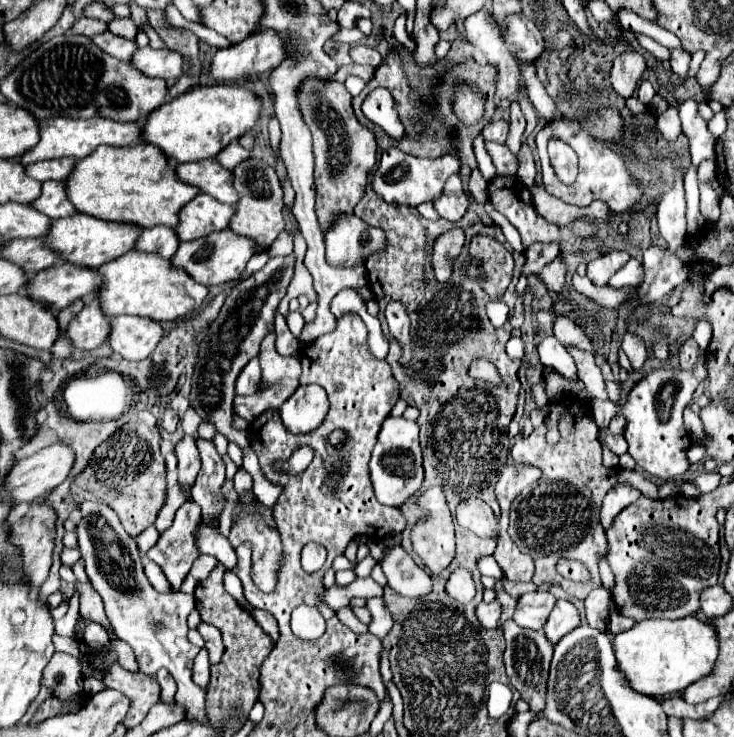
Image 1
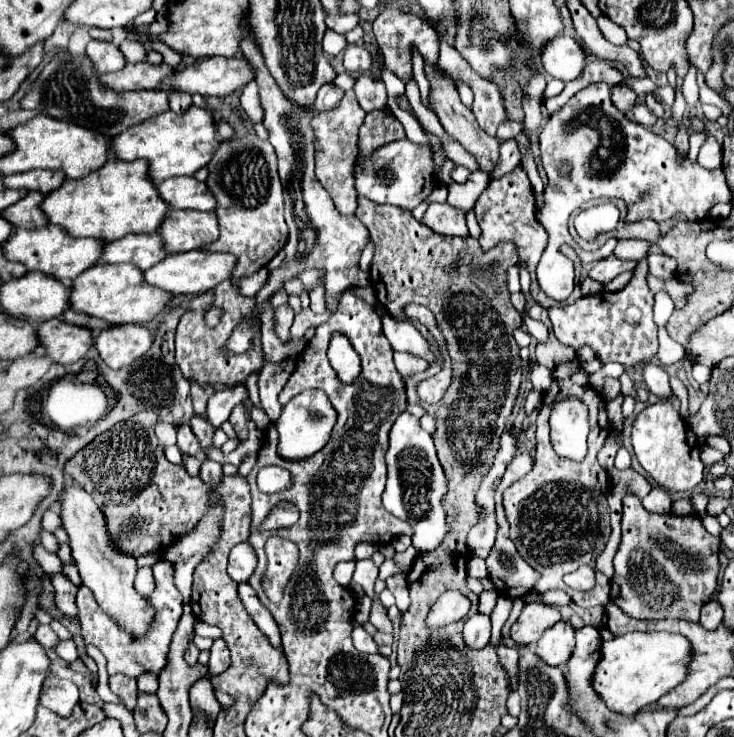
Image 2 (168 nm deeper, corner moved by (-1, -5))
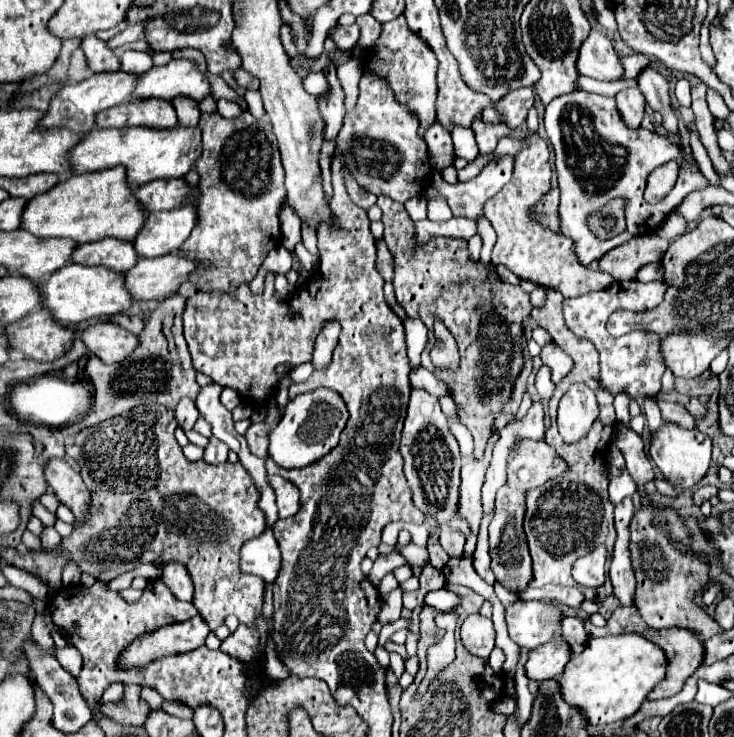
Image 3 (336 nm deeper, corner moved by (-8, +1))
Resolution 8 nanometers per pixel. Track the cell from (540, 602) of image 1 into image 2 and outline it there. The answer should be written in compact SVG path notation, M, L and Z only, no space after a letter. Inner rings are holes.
M527 602L517 622L511 626L511 638L519 644L537 642L543 630L561 620L561 614L555 606L543 602Z

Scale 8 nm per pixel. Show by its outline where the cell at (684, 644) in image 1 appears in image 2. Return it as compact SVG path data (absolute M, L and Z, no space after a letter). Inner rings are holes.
M627 632L603 644L603 658L593 678L595 692L613 712L633 714L657 704L661 696L685 682L693 660L693 644L671 632Z

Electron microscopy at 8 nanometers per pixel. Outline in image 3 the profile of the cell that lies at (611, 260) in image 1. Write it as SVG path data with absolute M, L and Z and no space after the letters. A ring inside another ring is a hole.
M656 234L636 236L604 254L604 258L600 258L600 270L608 272L618 282L634 280L636 270L640 270L640 266L648 262L660 262L668 244L668 240Z

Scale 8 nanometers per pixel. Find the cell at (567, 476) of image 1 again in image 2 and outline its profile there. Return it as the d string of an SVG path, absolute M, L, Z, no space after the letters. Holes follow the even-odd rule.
M533 304L527 310L529 318L541 320L549 328L547 342L539 342L535 348L535 356L539 364L545 364L553 370L553 384L543 394L543 406L537 416L537 448L535 448L535 464L529 476L525 480L513 484L503 496L503 506L507 512L507 520L511 524L511 540L517 546L519 554L525 562L529 562L537 572L541 572L539 582L535 584L535 590L563 590L571 596L571 600L581 608L593 608L599 604L609 602L609 578L603 574L597 574L597 584L589 592L577 592L563 584L563 576L569 572L575 572L579 566L595 566L597 556L603 552L607 540L609 540L609 506L607 506L607 490L609 480L607 472L597 462L597 450L603 446L603 440L611 432L611 424L605 414L605 402L591 386L575 386L569 380L569 368L579 368L579 360L575 356L575 350L571 346L561 344L555 334L553 326L549 324L547 310L539 304ZM569 396L581 396L583 404L589 410L591 420L591 432L589 432L589 452L583 462L575 462L563 456L557 456L551 446L551 428L549 428L549 416L557 402L569 398Z

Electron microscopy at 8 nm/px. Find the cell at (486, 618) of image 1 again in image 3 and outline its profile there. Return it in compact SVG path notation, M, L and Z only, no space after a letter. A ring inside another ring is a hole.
M480 614L468 616L462 624L460 636L462 636L462 644L466 646L466 650L470 654L488 660L488 656L494 648L494 638L496 638L494 624L490 618L484 618Z

